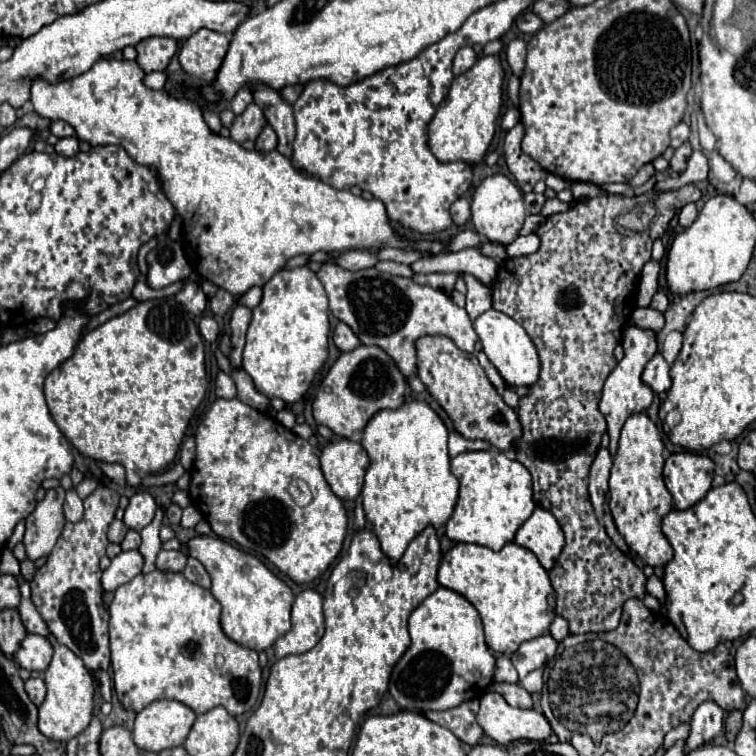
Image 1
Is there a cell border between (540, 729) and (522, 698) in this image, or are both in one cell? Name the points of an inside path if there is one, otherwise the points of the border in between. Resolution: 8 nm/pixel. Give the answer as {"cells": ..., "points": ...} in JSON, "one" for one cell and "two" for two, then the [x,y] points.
{"cells":"two","points":[[487,691],[499,693],[511,707],[533,708]]}

